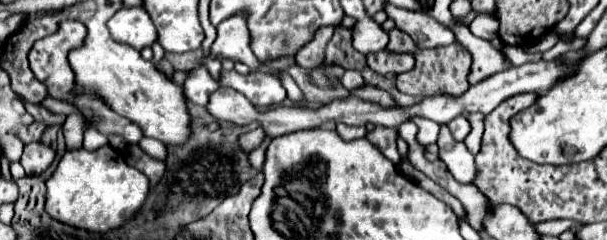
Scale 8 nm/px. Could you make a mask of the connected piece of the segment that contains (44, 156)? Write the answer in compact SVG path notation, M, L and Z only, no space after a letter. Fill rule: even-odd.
M42 140L38 142L30 142L24 146L24 154L20 158L20 164L24 166L26 174L42 174L56 158L56 150L48 144L44 144Z

